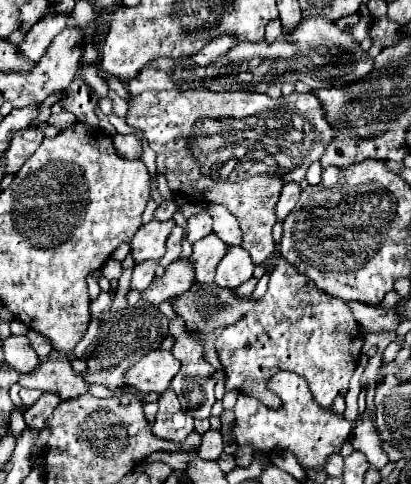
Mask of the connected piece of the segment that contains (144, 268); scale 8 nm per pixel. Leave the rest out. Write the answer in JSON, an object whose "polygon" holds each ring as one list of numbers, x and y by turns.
{"polygon":[[148,260,146,264,136,264,134,272,132,272,132,282,130,282,132,290,140,290,142,292,144,288,148,288,150,280,156,274,156,266,158,266,158,260]]}

